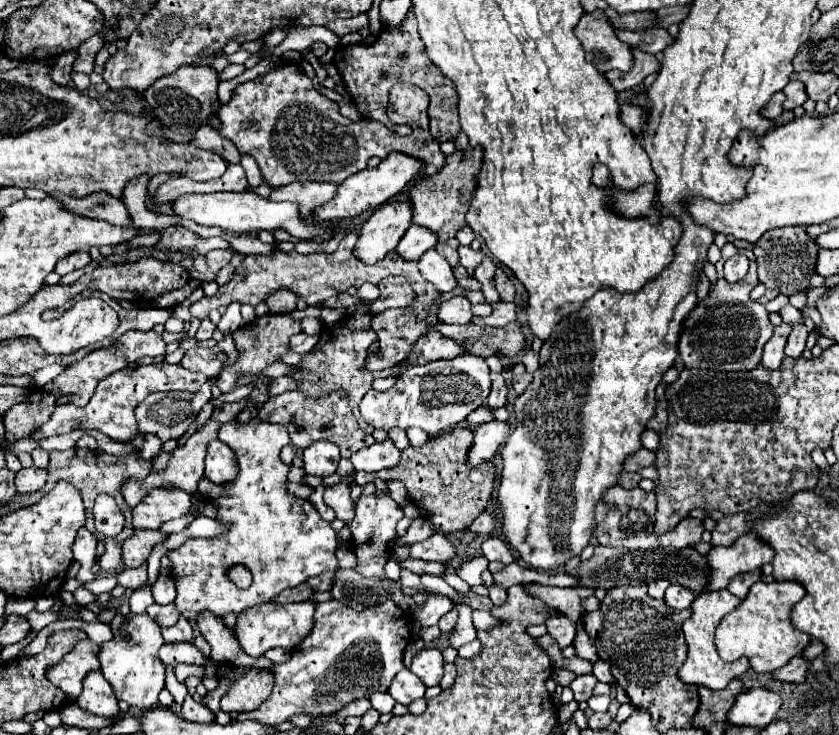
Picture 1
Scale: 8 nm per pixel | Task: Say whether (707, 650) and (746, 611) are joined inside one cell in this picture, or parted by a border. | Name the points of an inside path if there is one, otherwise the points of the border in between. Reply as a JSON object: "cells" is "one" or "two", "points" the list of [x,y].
{"cells":"two","points":[[742,601],[735,610],[729,612],[721,620],[714,635],[714,641],[721,660],[734,662],[742,657],[748,658],[751,672]]}

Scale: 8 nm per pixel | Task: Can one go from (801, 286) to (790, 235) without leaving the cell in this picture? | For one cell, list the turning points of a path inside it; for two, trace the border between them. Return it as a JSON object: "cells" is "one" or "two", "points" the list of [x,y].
{"cells":"one","points":[[805,275]]}

